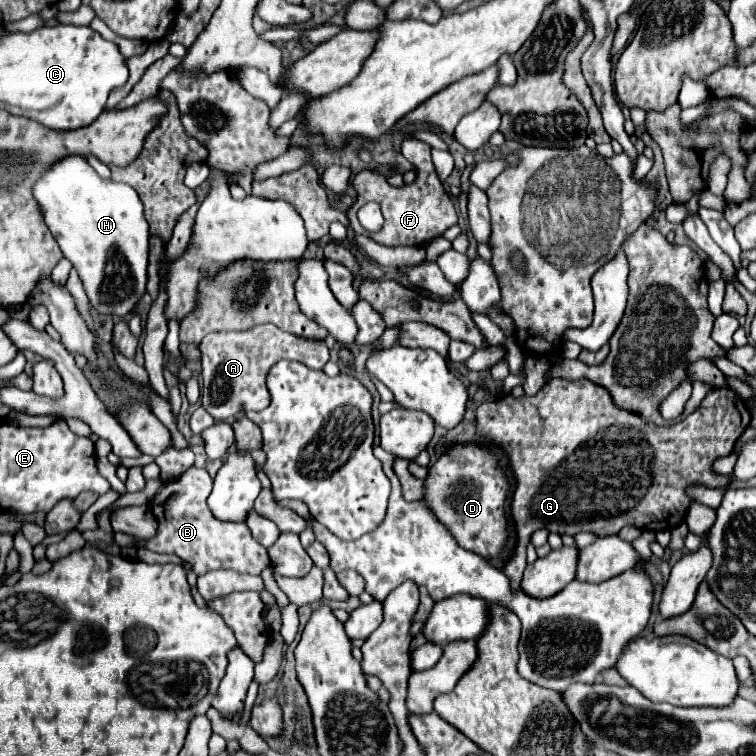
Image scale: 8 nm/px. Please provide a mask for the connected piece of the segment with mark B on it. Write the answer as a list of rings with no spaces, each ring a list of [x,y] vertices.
[[[195,466],[189,468],[181,478],[165,482],[151,500],[151,512],[159,522],[157,534],[147,540],[137,540],[131,534],[115,532],[115,544],[119,548],[147,548],[153,552],[177,554],[187,564],[191,564],[197,576],[209,570],[221,570],[221,568],[259,576],[265,568],[271,566],[267,550],[253,540],[247,524],[221,522],[211,514],[205,502],[205,498],[211,494],[211,486],[213,486],[213,480],[207,474],[207,470],[195,468]]]

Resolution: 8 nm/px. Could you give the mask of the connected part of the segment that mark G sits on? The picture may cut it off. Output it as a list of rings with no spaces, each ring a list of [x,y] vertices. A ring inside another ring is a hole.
[[[549,380],[533,398],[505,396],[499,402],[485,402],[477,408],[477,428],[481,436],[491,438],[509,452],[511,468],[517,478],[517,488],[511,502],[513,520],[517,524],[517,550],[505,564],[505,574],[511,586],[519,586],[525,570],[525,546],[537,528],[547,528],[557,534],[577,534],[581,530],[597,536],[617,534],[623,526],[633,524],[641,530],[665,530],[677,526],[691,498],[685,494],[689,484],[721,488],[727,478],[713,474],[713,460],[733,452],[735,442],[751,422],[751,410],[731,388],[713,388],[701,406],[685,420],[673,426],[657,426],[639,416],[619,410],[609,392],[591,380]]]

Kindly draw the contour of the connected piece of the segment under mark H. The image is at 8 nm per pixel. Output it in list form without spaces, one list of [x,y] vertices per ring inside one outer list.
[[[65,156],[63,162],[51,164],[51,168],[35,182],[33,196],[43,210],[43,218],[53,238],[57,240],[63,256],[73,264],[83,280],[85,292],[93,308],[101,314],[127,316],[139,298],[145,294],[147,282],[147,254],[149,254],[149,224],[143,216],[143,204],[137,192],[121,182],[103,180],[83,156]]]

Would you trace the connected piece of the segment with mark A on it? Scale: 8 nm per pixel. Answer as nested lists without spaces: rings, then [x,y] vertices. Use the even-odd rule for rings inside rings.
[[[261,324],[245,332],[213,332],[199,344],[203,362],[203,408],[219,420],[233,418],[249,410],[265,410],[269,406],[269,390],[265,378],[273,364],[279,360],[297,360],[311,370],[323,370],[329,362],[329,352],[325,352],[325,342],[303,340],[279,330],[273,324]]]

